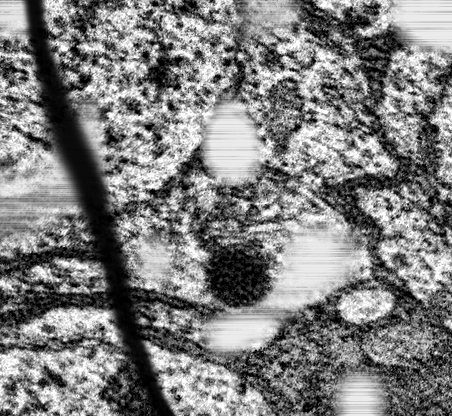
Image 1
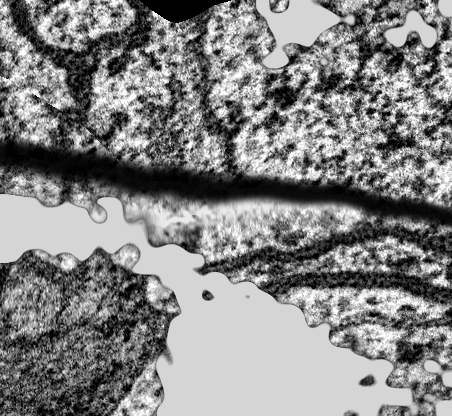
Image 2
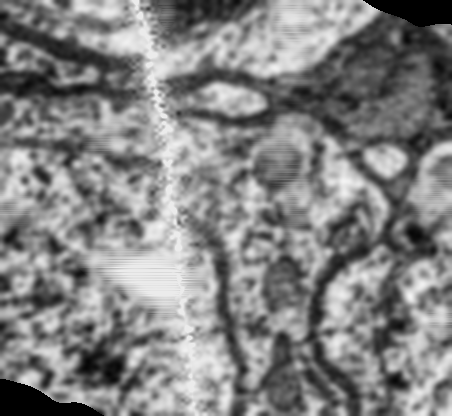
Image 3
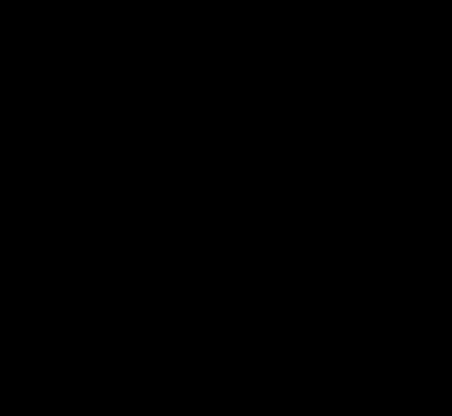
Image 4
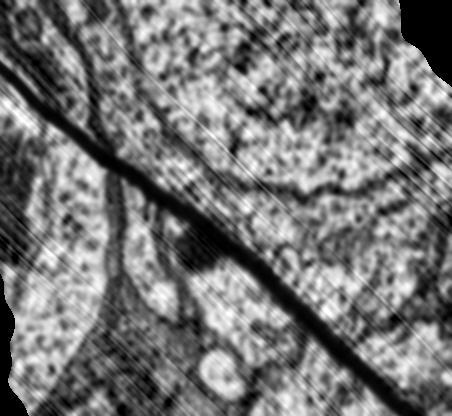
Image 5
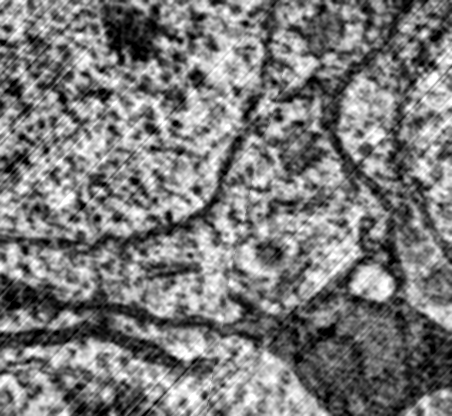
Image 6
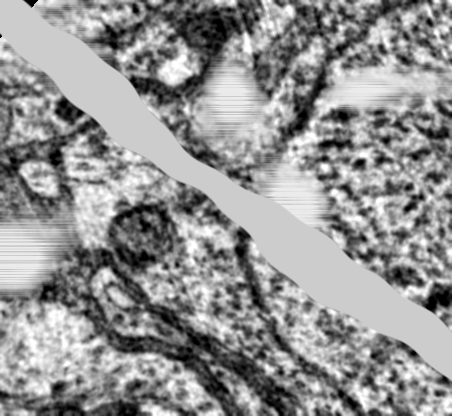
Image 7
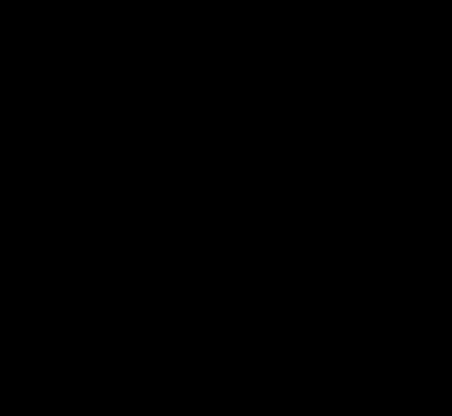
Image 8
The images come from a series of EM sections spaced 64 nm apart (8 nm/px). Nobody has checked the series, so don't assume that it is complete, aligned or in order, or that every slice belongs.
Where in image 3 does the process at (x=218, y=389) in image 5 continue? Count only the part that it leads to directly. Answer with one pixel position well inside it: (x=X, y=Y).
(x=386, y=159)

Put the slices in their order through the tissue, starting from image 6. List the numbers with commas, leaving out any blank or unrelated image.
6, 3, 7, 2, 1, 5

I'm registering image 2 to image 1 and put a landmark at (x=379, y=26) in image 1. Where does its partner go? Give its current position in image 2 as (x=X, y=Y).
(x=76, y=46)

